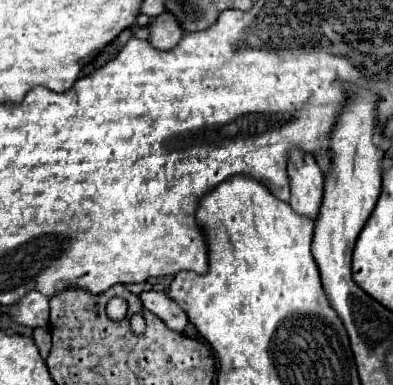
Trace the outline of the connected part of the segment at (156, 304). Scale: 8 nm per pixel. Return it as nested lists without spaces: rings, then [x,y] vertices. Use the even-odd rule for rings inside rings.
[[[149,291],[149,293],[141,293],[141,303],[145,309],[149,309],[151,313],[155,313],[159,319],[163,319],[173,331],[183,331],[187,325],[187,317],[185,311],[167,297],[167,293],[157,293],[157,291]]]

